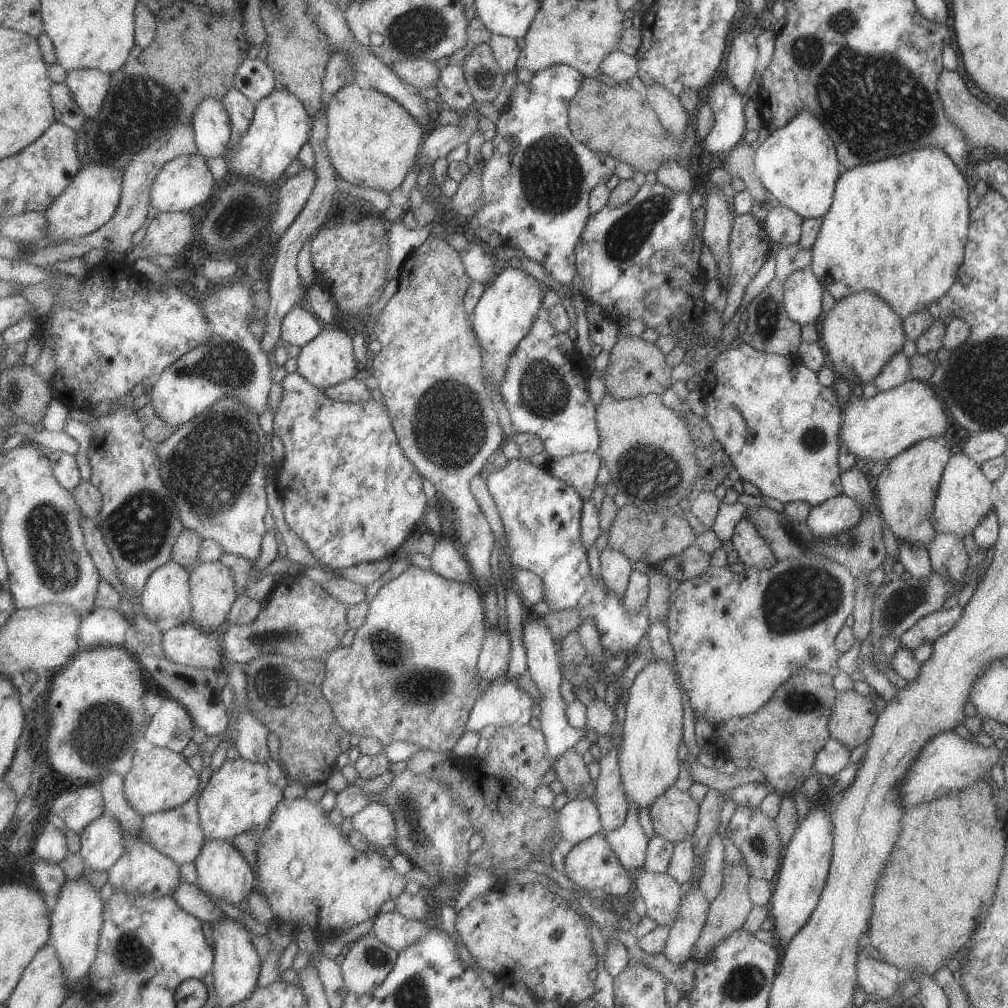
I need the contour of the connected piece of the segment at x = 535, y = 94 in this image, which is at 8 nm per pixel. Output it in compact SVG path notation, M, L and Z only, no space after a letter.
M552 64L536 72L530 83L519 81L511 91L511 104L495 123L497 133L493 139L493 156L487 160L482 183L484 207L473 217L465 219L467 228L485 227L498 232L504 240L504 246L521 249L524 254L540 266L565 288L569 288L577 316L575 328L577 337L574 340L576 349L582 356L589 357L594 342L588 333L590 326L585 318L584 308L587 302L583 295L573 295L570 288L571 279L575 276L575 248L580 236L591 218L588 196L593 187L605 184L613 173L616 160L607 153L593 151L588 145L581 144L572 135L568 127L568 104L583 83L584 76L568 64Z

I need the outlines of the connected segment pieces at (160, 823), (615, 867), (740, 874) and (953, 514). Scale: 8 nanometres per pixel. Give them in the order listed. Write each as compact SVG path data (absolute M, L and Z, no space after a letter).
M195 795L183 806L160 813L151 813L144 817L144 829L147 840L157 847L164 855L170 856L180 865L195 864L197 857L204 851L205 834L201 824L198 796Z
M602 831L574 844L564 856L563 874L573 882L577 892L582 895L587 890L599 888L601 892L607 894L608 898L622 897L631 888L631 880L627 871L619 862L617 855L611 850Z
M724 862L722 868L722 885L717 893L717 896L710 900L708 913L705 924L703 925L701 934L694 944L696 948L695 960L701 960L703 957L708 957L708 952L728 934L742 928L745 918L749 914L752 907L752 902L748 897L748 880L750 874L746 868L735 863Z
M962 452L952 454L944 466L940 476L936 497L931 515L932 525L936 533L953 533L960 539L971 535L979 521L991 510L989 499L991 482L983 476L980 465Z

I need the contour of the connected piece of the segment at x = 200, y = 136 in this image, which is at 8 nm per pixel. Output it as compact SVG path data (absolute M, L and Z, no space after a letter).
M209 97L192 118L198 152L205 158L226 156L232 142L232 120L222 100Z

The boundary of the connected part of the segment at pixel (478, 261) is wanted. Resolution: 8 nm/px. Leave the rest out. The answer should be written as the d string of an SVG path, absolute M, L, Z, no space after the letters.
M469 243L465 250L459 251L469 276L474 281L492 284L497 277L495 274L495 255L485 252L479 244Z

